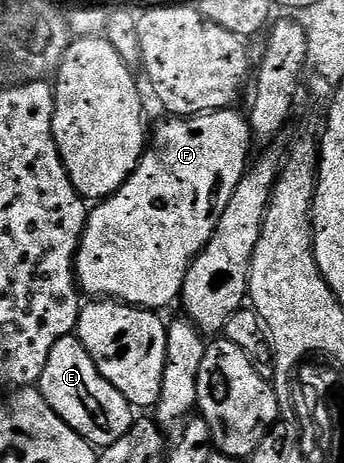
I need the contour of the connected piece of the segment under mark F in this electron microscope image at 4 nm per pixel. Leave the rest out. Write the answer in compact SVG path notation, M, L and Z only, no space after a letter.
M226 108L223 110L210 110L192 116L173 116L168 119L170 122L163 123L154 134L152 131L151 145L142 154L137 171L126 180L123 188L119 188L110 198L96 203L89 210L89 219L85 221L85 231L77 249L76 269L80 289L86 295L89 293L89 296L96 296L101 300L116 300L124 302L126 306L139 306L143 310L152 310L154 312L164 311L164 306L169 306L172 302L176 303L180 299L183 280L187 276L191 264L197 259L201 249L213 239L215 228L219 224L219 216L223 216L223 212L227 208L239 180L244 176L251 162L251 157L249 158L249 142L251 143L249 119L244 113L236 114L235 111L236 109Z

